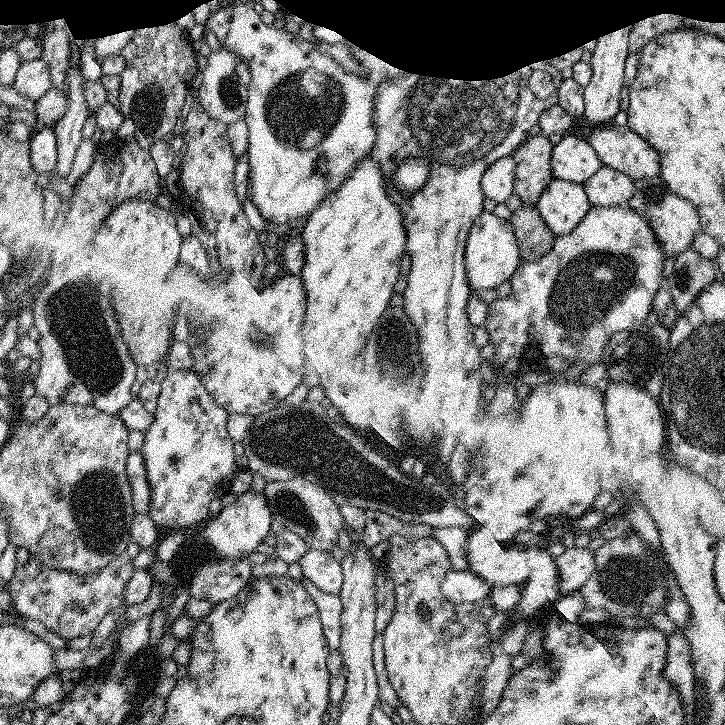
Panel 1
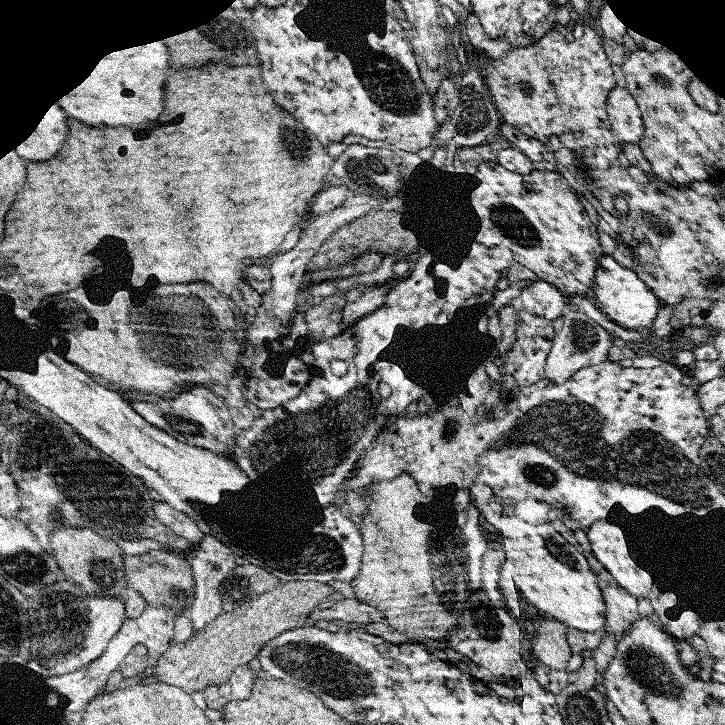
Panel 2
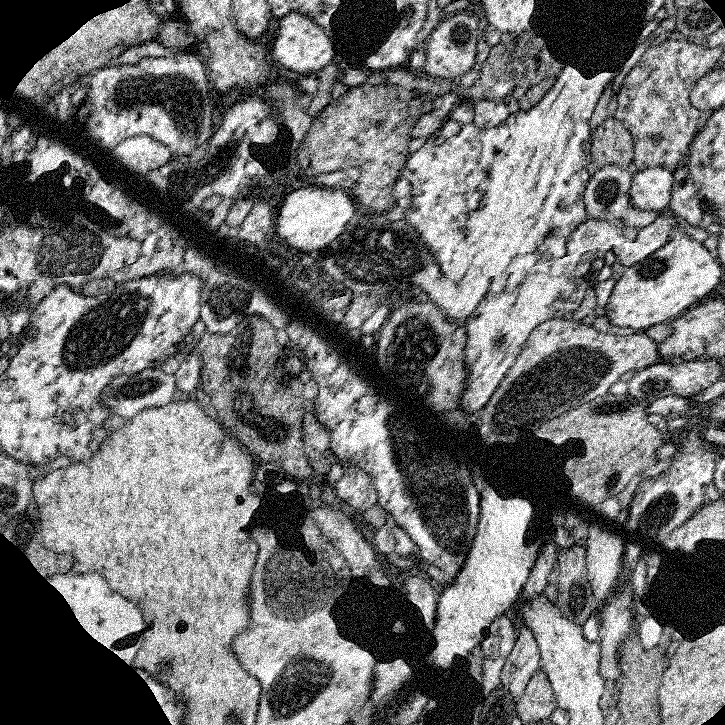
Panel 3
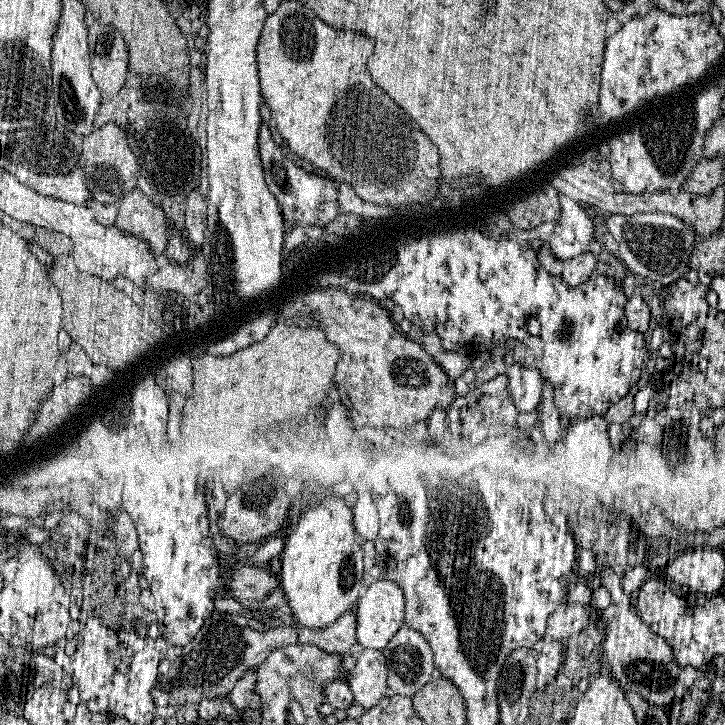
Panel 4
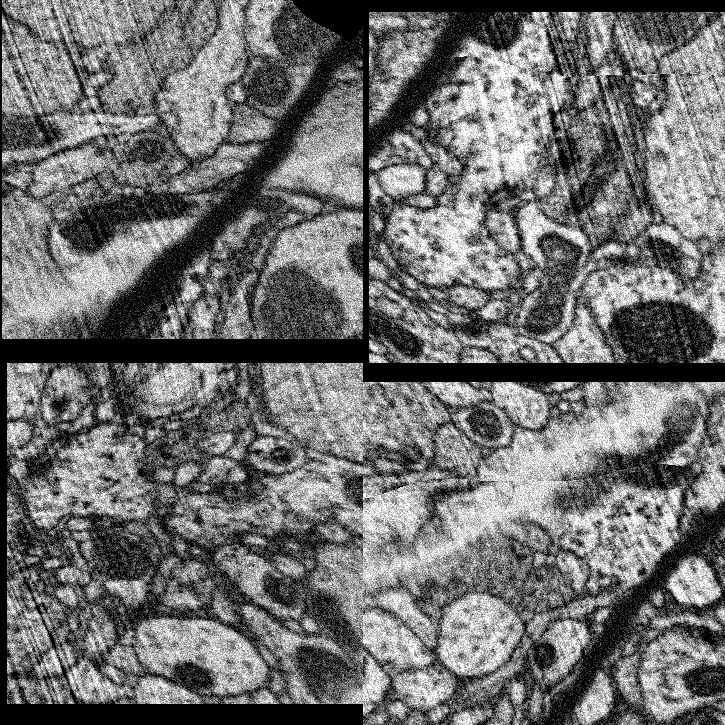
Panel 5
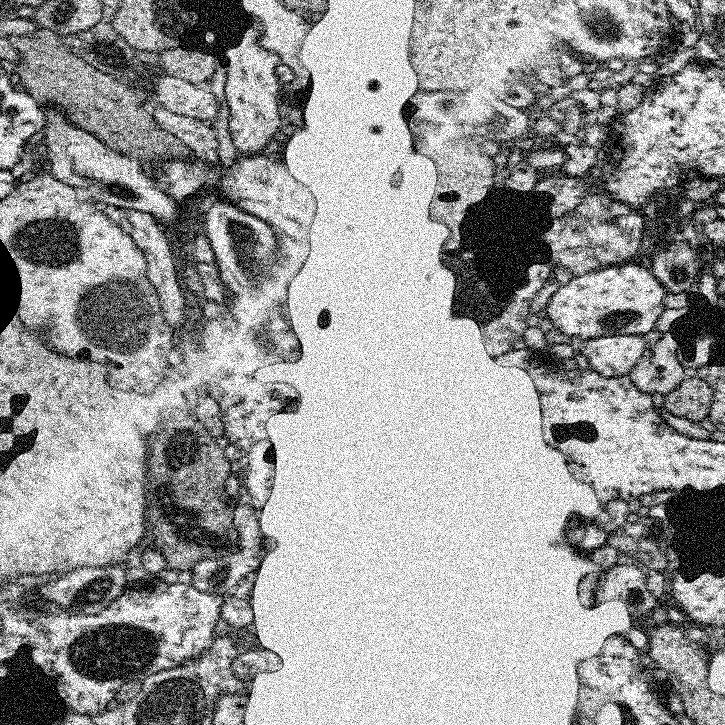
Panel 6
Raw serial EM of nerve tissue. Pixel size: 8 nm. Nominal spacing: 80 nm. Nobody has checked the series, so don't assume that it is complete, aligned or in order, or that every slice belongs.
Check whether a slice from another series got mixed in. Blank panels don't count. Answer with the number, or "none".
1

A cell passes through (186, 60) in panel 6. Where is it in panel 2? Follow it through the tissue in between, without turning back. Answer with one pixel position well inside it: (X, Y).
(166, 580)

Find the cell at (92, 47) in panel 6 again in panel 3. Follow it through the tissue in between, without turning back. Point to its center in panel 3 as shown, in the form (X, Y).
(500, 706)

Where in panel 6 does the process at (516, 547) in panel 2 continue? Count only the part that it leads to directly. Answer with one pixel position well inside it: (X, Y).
(616, 300)

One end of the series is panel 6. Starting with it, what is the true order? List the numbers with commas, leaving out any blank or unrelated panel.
6, 3, 5, 4, 2

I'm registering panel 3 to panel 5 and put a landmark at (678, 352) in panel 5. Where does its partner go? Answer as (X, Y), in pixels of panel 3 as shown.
(81, 337)

